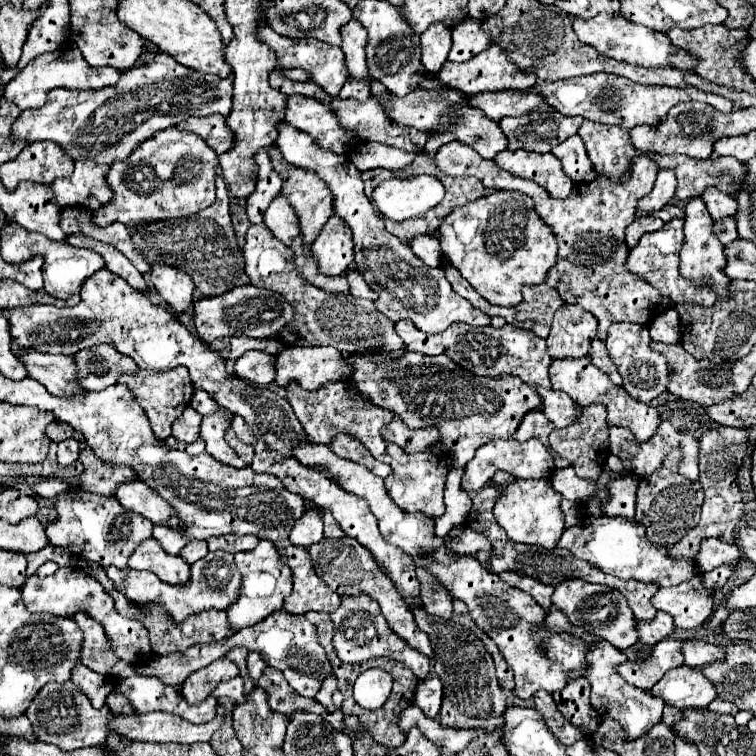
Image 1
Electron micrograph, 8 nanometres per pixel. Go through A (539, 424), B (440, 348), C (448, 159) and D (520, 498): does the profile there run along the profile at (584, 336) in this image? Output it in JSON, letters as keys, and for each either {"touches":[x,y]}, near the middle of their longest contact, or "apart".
{"A":"apart","B":{"touches":[547,350]},"C":{"touches":[588,312]},"D":"apart"}

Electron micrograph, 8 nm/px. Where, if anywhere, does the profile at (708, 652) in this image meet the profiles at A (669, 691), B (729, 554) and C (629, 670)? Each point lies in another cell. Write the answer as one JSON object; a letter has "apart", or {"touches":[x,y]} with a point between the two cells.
{"A":{"touches":[691,666]},"B":"apart","C":{"touches":[682,652]}}

